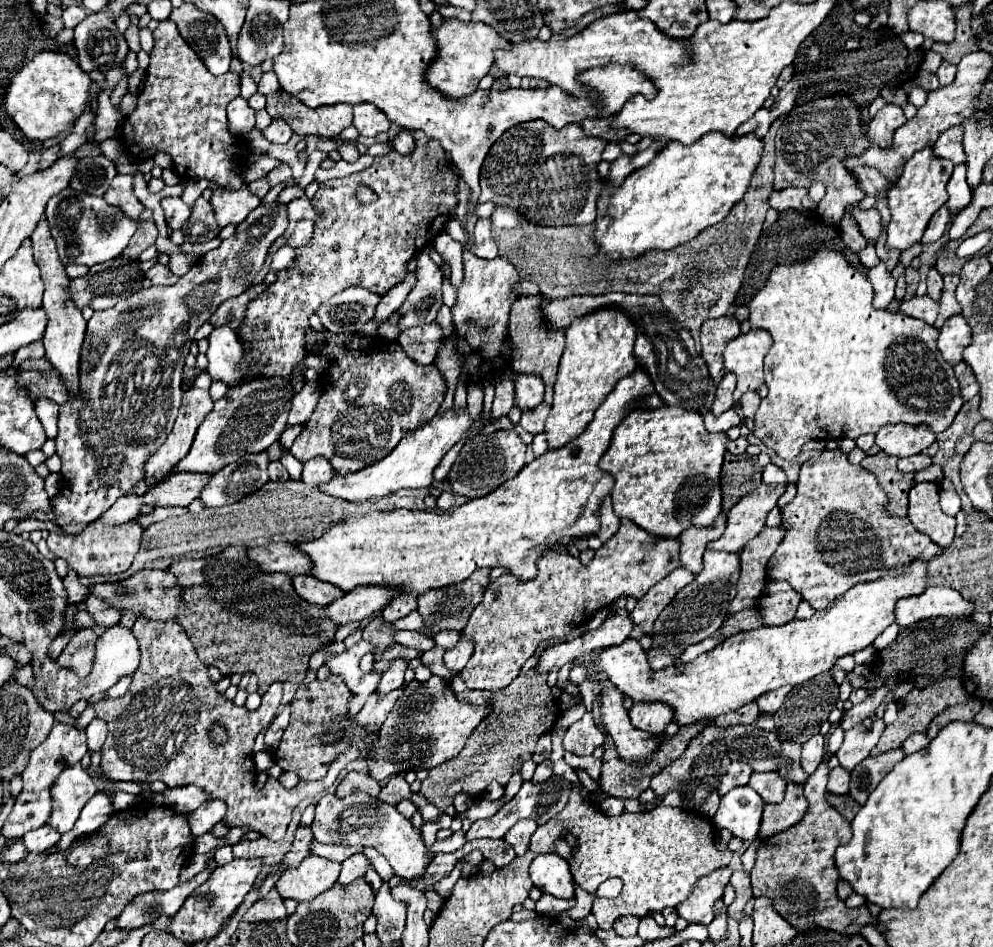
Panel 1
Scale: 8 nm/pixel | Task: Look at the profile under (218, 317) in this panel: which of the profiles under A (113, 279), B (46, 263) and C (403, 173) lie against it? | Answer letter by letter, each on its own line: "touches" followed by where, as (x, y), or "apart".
A: apart
B: apart
C: touches (247, 308)

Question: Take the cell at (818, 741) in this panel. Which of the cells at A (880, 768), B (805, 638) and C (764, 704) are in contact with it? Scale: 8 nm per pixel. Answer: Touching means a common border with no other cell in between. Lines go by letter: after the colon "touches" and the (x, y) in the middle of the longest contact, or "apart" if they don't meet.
A: apart
B: apart
C: apart

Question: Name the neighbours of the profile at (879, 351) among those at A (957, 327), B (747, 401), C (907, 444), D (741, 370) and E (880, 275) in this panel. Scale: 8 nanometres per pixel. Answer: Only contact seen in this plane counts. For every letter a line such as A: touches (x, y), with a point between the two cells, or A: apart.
A: touches (940, 351)
B: touches (758, 408)
C: touches (907, 425)
D: touches (767, 352)
E: touches (874, 292)

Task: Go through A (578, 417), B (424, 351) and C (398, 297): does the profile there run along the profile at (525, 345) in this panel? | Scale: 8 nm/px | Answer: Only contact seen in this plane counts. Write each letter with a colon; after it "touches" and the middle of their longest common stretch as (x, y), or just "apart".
A: touches (557, 368)
B: apart
C: apart

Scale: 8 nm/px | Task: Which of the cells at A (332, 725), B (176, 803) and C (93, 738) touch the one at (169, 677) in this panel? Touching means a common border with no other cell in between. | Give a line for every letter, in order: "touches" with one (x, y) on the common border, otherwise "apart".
A: touches (329, 766)
B: touches (193, 785)
C: touches (107, 730)

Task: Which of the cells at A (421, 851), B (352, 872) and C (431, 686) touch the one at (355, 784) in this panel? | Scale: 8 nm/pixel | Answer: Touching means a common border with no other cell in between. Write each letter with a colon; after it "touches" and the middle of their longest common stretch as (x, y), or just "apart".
A: touches (355, 792)
B: apart
C: touches (373, 778)

